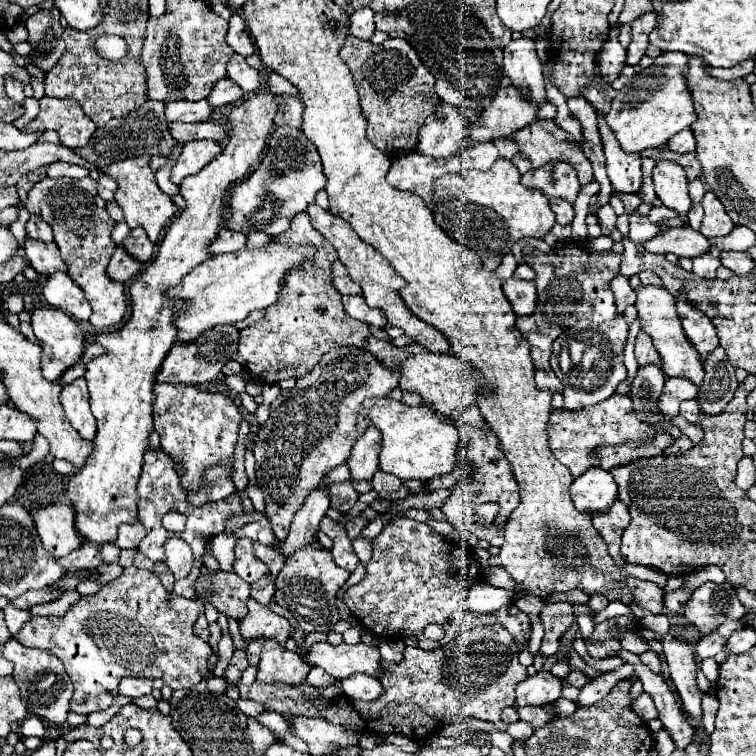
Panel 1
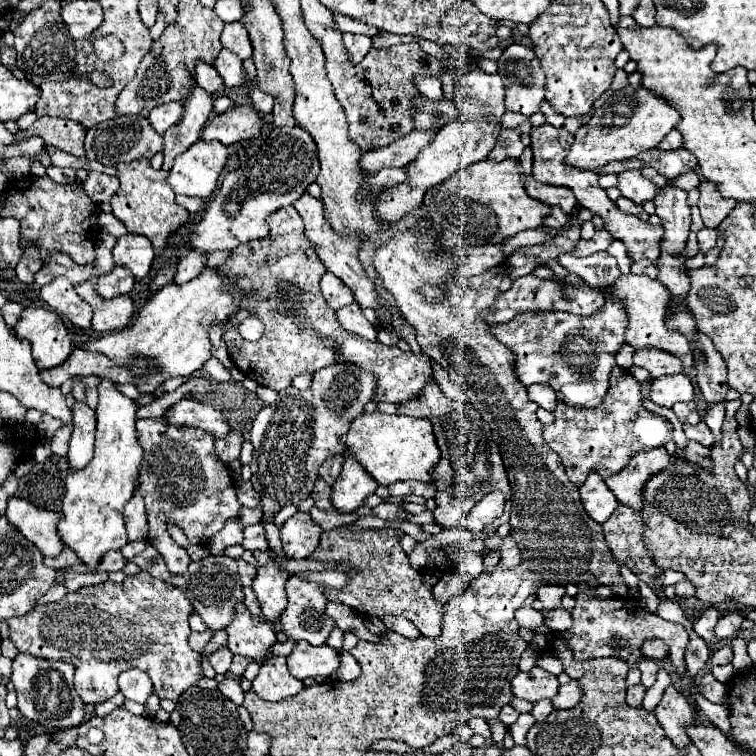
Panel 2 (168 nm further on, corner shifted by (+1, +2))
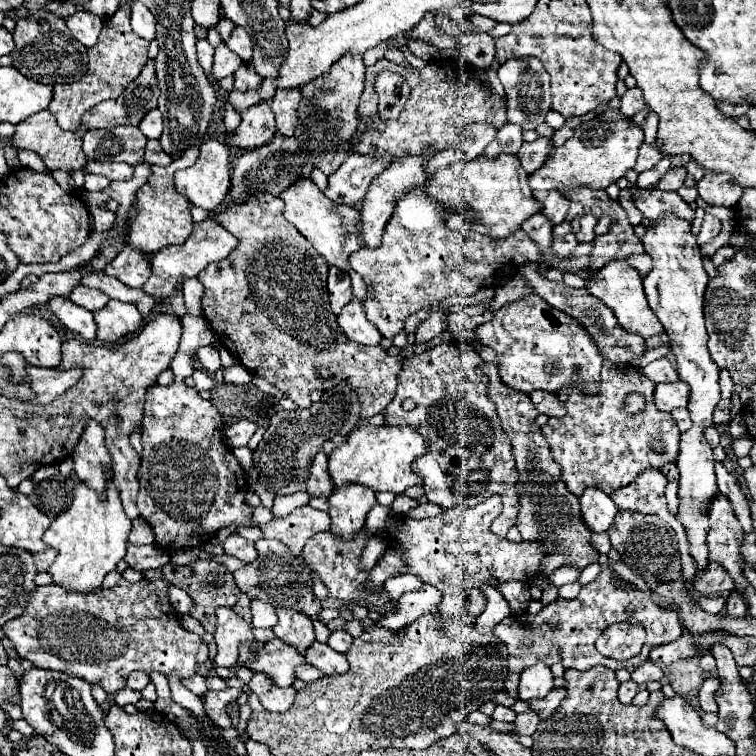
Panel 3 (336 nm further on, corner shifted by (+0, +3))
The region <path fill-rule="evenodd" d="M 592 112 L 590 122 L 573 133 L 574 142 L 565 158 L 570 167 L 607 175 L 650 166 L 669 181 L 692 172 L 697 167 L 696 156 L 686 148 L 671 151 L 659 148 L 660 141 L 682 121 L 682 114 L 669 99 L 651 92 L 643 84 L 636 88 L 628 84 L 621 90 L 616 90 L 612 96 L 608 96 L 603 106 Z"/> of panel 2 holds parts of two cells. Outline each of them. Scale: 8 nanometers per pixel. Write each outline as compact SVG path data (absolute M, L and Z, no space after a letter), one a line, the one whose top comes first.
M628 84L616 90L603 106L592 112L590 122L573 133L574 142L565 158L570 167L596 171L613 160L634 158L643 150L659 147L660 141L682 121L682 114L669 99L651 92L643 84L636 88Z
M654 147L649 150L643 150L634 158L629 158L628 160L613 160L613 162L609 162L604 167L596 169L596 173L599 175L619 174L620 172L625 172L625 170L639 170L643 166L655 168L658 173L671 181L687 172L694 171L697 167L697 158L684 147L671 151L664 151L659 147Z

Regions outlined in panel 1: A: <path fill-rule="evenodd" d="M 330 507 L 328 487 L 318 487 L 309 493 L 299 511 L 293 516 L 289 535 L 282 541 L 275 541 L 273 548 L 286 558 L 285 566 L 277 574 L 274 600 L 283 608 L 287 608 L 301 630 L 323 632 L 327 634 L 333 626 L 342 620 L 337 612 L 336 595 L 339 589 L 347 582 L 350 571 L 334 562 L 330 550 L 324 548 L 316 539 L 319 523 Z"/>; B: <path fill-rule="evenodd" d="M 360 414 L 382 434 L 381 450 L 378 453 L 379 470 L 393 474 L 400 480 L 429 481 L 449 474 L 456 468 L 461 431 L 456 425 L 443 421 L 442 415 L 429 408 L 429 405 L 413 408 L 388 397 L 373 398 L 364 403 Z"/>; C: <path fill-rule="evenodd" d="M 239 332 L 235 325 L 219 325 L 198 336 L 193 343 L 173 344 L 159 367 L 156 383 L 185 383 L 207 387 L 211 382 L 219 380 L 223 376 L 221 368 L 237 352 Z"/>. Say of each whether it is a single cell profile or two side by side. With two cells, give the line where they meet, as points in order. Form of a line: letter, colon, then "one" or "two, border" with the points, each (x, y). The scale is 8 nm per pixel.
A: two, border (315, 539), (305, 547), (296, 549), (286, 559)
B: one
C: one

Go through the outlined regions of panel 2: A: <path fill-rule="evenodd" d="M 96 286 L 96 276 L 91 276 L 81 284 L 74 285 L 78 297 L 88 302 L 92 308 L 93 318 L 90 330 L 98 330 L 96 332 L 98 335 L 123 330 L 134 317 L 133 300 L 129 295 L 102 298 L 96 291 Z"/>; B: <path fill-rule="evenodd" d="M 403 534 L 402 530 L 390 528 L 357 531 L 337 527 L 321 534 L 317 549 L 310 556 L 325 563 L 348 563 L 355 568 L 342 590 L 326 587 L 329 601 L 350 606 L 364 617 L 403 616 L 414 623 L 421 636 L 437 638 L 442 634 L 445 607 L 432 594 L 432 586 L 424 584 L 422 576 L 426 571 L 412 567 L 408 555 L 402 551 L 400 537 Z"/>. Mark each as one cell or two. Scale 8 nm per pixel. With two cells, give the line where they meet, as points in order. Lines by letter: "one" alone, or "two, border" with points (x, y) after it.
A: one
B: one

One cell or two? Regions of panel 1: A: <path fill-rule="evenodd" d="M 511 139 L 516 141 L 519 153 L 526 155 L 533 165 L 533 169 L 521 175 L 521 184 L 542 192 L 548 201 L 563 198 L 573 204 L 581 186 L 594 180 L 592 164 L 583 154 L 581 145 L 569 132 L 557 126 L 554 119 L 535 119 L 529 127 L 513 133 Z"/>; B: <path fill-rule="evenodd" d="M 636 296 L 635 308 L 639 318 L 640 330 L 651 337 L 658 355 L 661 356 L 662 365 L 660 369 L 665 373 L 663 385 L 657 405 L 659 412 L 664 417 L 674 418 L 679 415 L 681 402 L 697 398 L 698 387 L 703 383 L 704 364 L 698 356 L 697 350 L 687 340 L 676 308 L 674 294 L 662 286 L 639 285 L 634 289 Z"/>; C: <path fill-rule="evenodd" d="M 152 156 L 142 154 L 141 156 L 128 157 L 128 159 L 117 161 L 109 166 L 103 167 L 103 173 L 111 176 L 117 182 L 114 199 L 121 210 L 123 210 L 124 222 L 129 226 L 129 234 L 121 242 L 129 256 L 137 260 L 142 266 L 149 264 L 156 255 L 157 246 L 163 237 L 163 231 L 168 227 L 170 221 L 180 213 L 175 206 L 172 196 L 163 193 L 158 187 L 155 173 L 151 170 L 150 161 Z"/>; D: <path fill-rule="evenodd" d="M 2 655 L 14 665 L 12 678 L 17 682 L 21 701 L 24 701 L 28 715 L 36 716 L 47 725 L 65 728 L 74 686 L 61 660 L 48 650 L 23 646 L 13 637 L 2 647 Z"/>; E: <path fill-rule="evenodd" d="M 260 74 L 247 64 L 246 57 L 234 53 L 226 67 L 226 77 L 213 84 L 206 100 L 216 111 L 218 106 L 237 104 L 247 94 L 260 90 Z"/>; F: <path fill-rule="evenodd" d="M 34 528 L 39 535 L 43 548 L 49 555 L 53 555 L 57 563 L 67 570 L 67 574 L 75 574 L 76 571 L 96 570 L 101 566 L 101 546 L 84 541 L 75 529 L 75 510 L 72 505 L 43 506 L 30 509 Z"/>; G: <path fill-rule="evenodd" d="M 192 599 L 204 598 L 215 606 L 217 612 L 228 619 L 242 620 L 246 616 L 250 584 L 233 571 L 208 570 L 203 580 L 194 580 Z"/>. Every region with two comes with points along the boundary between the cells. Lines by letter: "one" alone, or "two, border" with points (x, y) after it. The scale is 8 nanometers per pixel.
A: two, border (533, 169), (547, 163), (563, 160), (572, 166), (580, 186)
B: two, border (666, 377), (685, 377), (698, 386)
C: two, border (130, 230), (135, 227), (142, 227), (147, 236), (157, 245)
D: one
E: two, border (226, 77), (236, 85), (245, 95)
F: two, border (83, 540), (76, 548), (56, 559)
G: one

